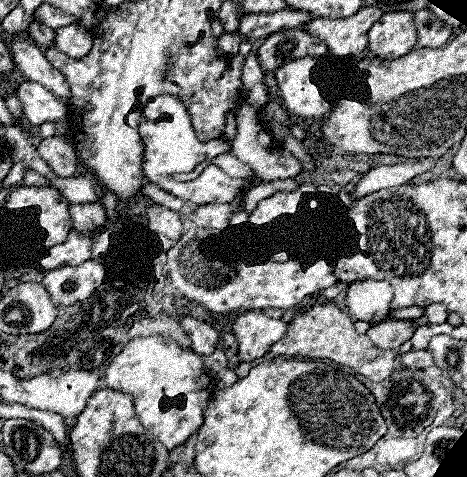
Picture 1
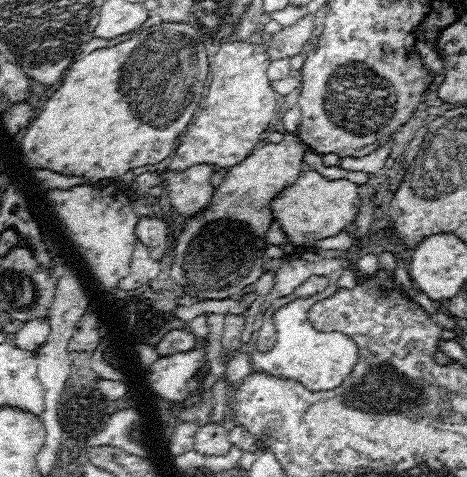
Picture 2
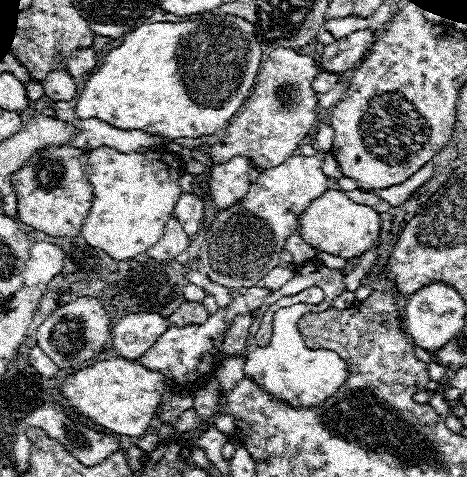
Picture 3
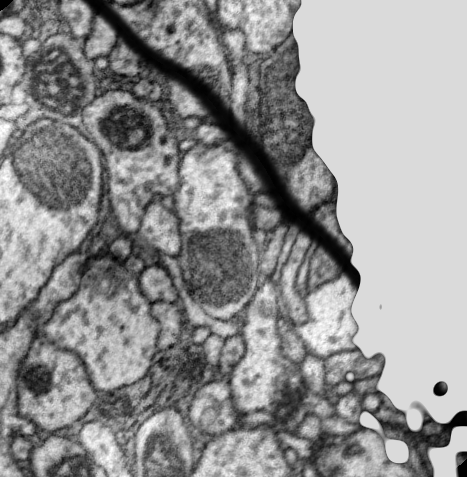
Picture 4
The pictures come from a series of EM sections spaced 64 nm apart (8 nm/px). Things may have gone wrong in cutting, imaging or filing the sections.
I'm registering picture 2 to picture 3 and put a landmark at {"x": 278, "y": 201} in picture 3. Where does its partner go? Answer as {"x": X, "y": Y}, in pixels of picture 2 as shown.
{"x": 252, "y": 201}

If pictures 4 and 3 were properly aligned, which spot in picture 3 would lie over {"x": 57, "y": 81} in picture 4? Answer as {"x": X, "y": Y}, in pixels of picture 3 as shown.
{"x": 287, "y": 16}

